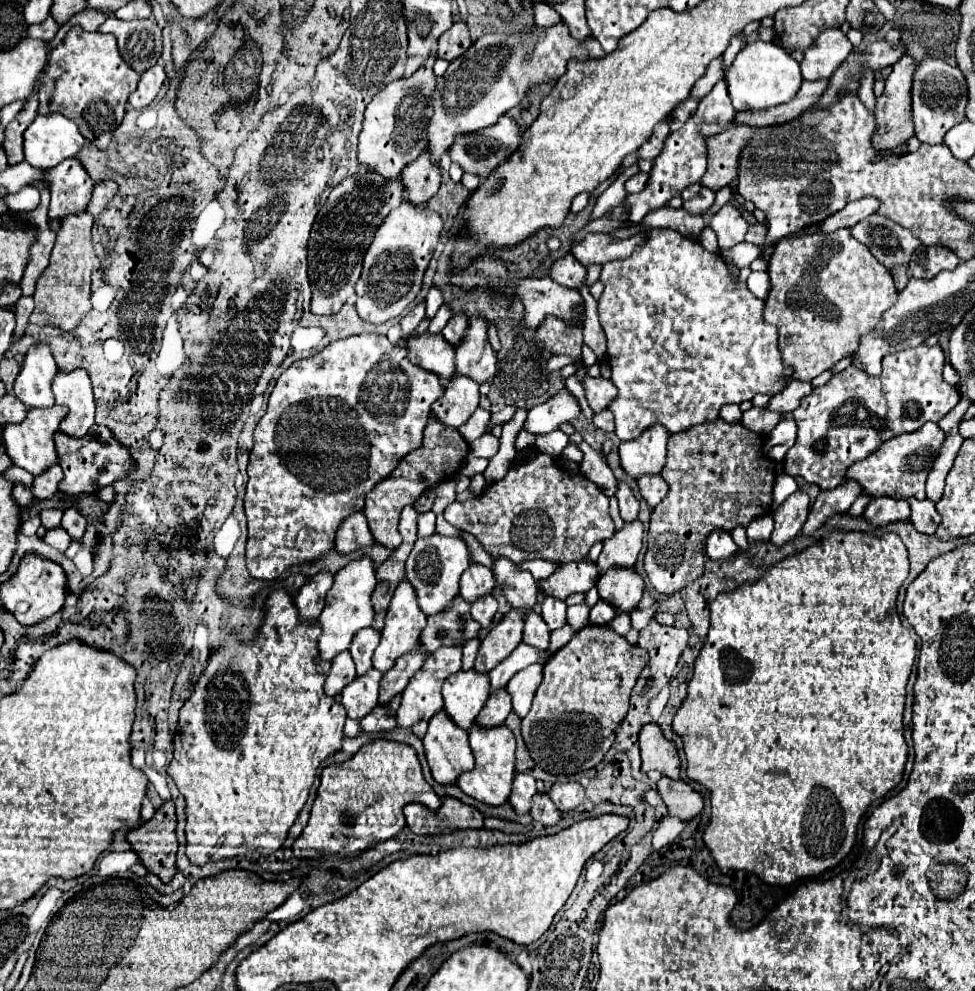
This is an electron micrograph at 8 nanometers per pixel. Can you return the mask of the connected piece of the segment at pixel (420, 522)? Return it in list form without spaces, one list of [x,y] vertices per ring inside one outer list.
[[[421,513],[417,517],[417,537],[429,537],[435,533],[435,513]]]

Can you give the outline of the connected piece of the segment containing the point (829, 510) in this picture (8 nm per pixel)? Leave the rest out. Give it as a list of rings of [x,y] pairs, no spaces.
[[[845,481],[843,485],[831,489],[831,491],[821,491],[817,501],[813,503],[813,509],[809,511],[809,517],[801,529],[801,535],[813,537],[823,523],[837,513],[845,513],[851,503],[859,497],[859,485],[855,481]]]

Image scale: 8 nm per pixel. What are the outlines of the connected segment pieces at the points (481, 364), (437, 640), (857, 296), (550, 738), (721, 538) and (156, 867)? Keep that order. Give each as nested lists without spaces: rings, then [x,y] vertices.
[[[469,319],[469,329],[465,341],[455,349],[457,373],[475,379],[479,385],[493,381],[497,375],[497,359],[487,341],[487,321]]]
[[[459,597],[459,607],[427,619],[427,627],[421,633],[421,645],[427,653],[433,653],[443,645],[463,645],[465,641],[475,639],[479,629],[479,623],[471,619],[469,605]]]
[[[847,229],[833,233],[815,231],[783,237],[775,247],[769,269],[771,291],[765,301],[765,321],[779,329],[783,363],[795,369],[789,381],[799,379],[811,383],[817,375],[831,369],[843,357],[851,355],[851,351],[855,351],[859,343],[859,335],[875,329],[875,325],[881,321],[883,311],[887,311],[897,299],[897,289],[889,269],[873,259],[871,251],[863,243],[851,239],[851,233]]]
[[[587,625],[577,631],[575,637],[545,663],[543,681],[533,697],[531,711],[523,717],[521,733],[531,759],[553,775],[573,775],[597,767],[615,741],[615,731],[629,711],[631,691],[647,661],[649,655],[645,649],[627,643],[625,637],[607,627]]]
[[[713,531],[705,541],[705,551],[713,561],[731,561],[737,555],[737,545],[729,533]]]
[[[165,801],[151,821],[141,823],[125,835],[131,843],[131,851],[137,853],[139,863],[163,883],[169,883],[175,875],[175,853],[179,847],[175,825],[175,807],[171,801]]]

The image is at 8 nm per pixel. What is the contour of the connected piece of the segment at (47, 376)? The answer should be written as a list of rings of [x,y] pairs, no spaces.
[[[37,343],[33,345],[25,355],[25,365],[15,379],[15,397],[27,407],[27,409],[45,409],[51,407],[53,393],[51,383],[57,373],[57,365],[53,361],[53,355],[49,351],[49,345]]]

